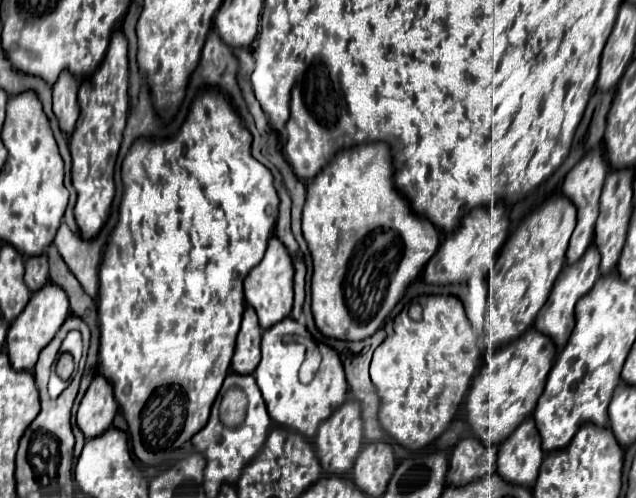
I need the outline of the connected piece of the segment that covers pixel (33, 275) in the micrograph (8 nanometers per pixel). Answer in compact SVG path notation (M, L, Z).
M39 255L39 259L25 259L25 285L31 293L39 291L47 285L47 255Z

